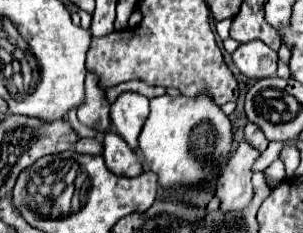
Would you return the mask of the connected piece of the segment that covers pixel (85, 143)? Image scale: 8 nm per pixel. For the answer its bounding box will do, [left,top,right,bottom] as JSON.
[73,138,103,154]

